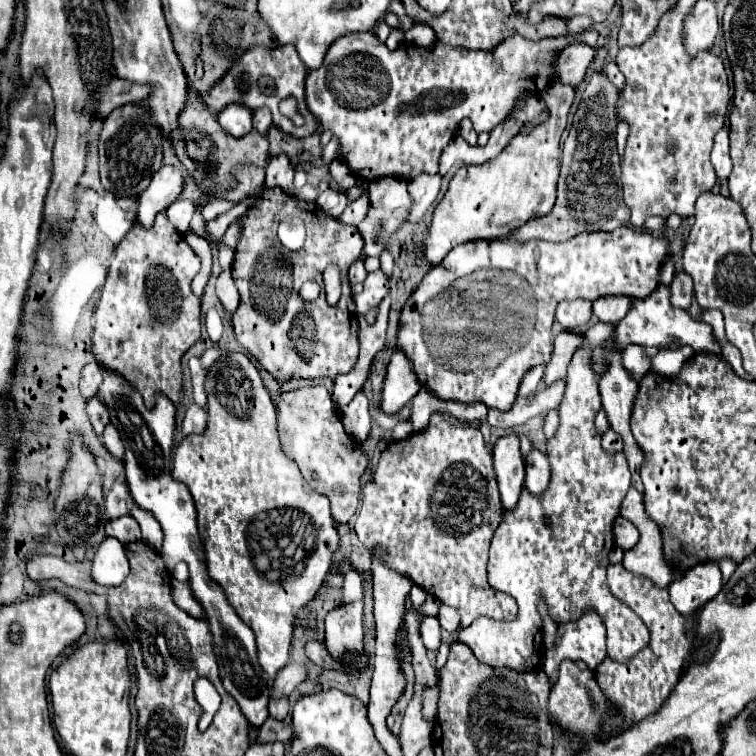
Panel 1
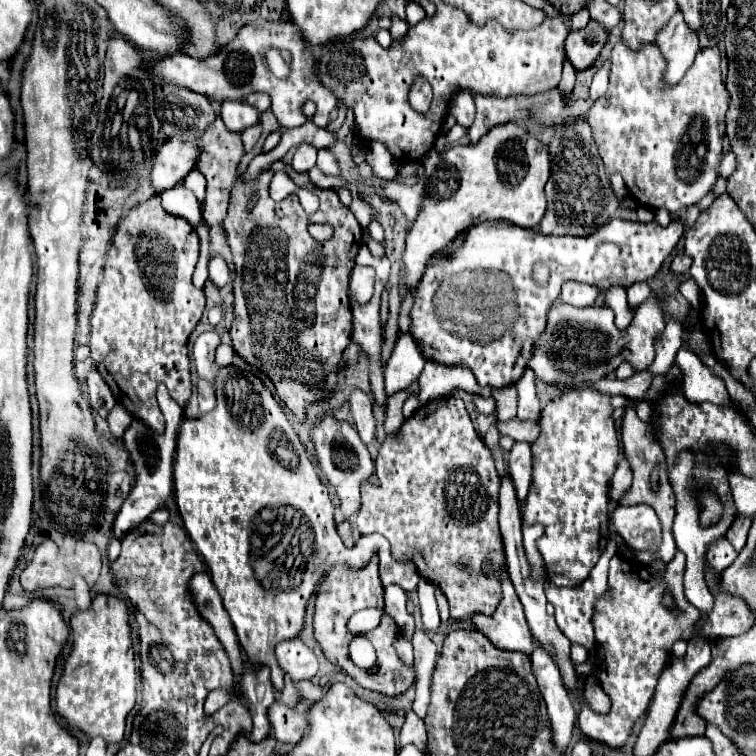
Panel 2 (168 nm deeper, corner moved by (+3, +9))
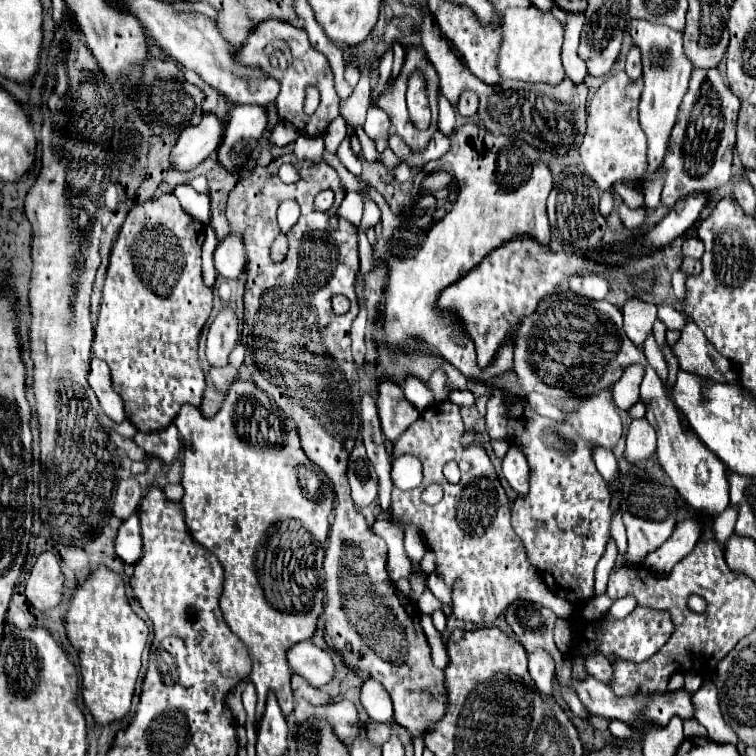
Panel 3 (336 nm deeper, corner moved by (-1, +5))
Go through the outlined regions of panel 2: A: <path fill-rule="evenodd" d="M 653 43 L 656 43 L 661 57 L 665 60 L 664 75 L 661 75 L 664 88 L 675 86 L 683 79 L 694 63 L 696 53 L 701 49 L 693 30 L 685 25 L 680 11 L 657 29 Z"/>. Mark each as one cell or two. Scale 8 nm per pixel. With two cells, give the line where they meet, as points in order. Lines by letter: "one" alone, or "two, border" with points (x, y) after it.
A: one

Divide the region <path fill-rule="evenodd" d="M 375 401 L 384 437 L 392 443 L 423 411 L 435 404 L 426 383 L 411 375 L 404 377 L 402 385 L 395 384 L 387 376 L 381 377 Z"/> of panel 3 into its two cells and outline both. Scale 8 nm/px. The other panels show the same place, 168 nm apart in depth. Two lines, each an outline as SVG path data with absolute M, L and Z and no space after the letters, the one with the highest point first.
M416 376L404 377L401 388L406 399L422 412L435 404L434 395L428 390L426 383L416 378Z
M387 376L380 378L375 401L384 437L392 443L396 442L422 413L406 399L401 385L395 384Z

